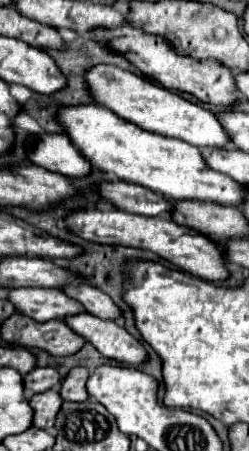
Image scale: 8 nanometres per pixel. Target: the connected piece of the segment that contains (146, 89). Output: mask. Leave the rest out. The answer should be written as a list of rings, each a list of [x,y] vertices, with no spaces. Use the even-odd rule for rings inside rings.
[[[96,65],[86,73],[86,81],[90,85],[90,91],[98,105],[108,107],[110,111],[118,113],[118,117],[126,121],[134,121],[134,125],[152,131],[162,133],[166,137],[182,139],[190,145],[198,147],[210,147],[210,149],[222,149],[230,145],[230,135],[222,127],[222,123],[206,111],[204,107],[190,103],[182,99],[178,93],[164,89],[162,85],[156,85],[148,79],[142,79],[130,71],[122,71],[112,65]]]

